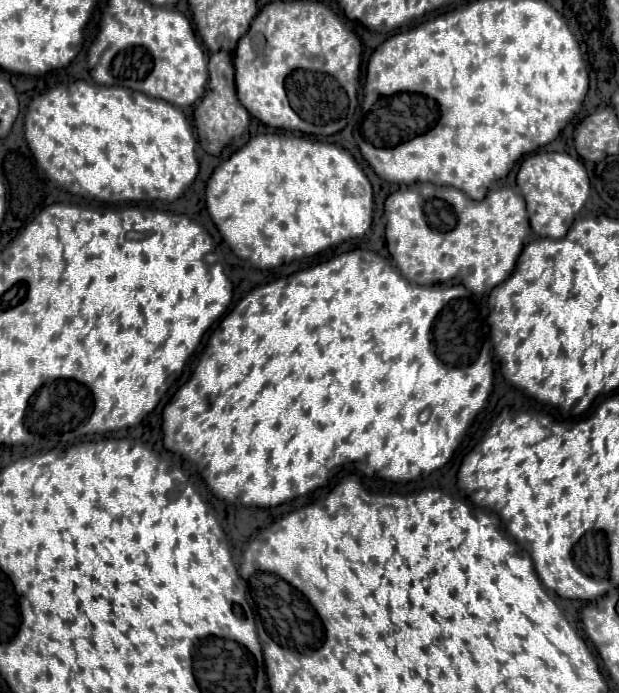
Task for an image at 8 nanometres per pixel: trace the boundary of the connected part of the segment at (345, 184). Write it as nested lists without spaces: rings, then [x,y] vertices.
[[[269,133],[269,135],[255,135],[251,137],[251,141],[239,149],[237,153],[231,155],[231,159],[223,161],[211,175],[209,183],[207,183],[207,191],[205,191],[205,197],[207,197],[207,211],[213,219],[213,223],[217,225],[219,233],[223,235],[223,239],[227,241],[227,245],[233,249],[233,253],[245,261],[251,261],[257,269],[273,269],[273,267],[279,267],[283,263],[291,263],[291,261],[297,261],[297,259],[307,259],[307,257],[313,257],[337,243],[343,243],[347,239],[357,239],[357,237],[363,237],[371,223],[373,223],[373,187],[367,179],[367,175],[363,173],[363,169],[359,167],[359,163],[353,159],[353,155],[339,147],[339,145],[331,145],[331,143],[321,143],[321,141],[309,141],[309,139],[303,139],[303,137],[291,137],[291,135],[277,135],[277,133]]]

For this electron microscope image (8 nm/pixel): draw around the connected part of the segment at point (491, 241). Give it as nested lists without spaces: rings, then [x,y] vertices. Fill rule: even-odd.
[[[415,183],[389,195],[389,199],[385,201],[385,219],[387,249],[405,279],[417,285],[455,281],[463,283],[469,291],[475,291],[479,295],[489,293],[493,287],[511,277],[511,271],[515,271],[515,263],[519,259],[519,251],[523,251],[527,237],[531,235],[525,199],[507,186],[491,188],[483,201],[473,201],[467,199],[463,191],[453,187]]]

